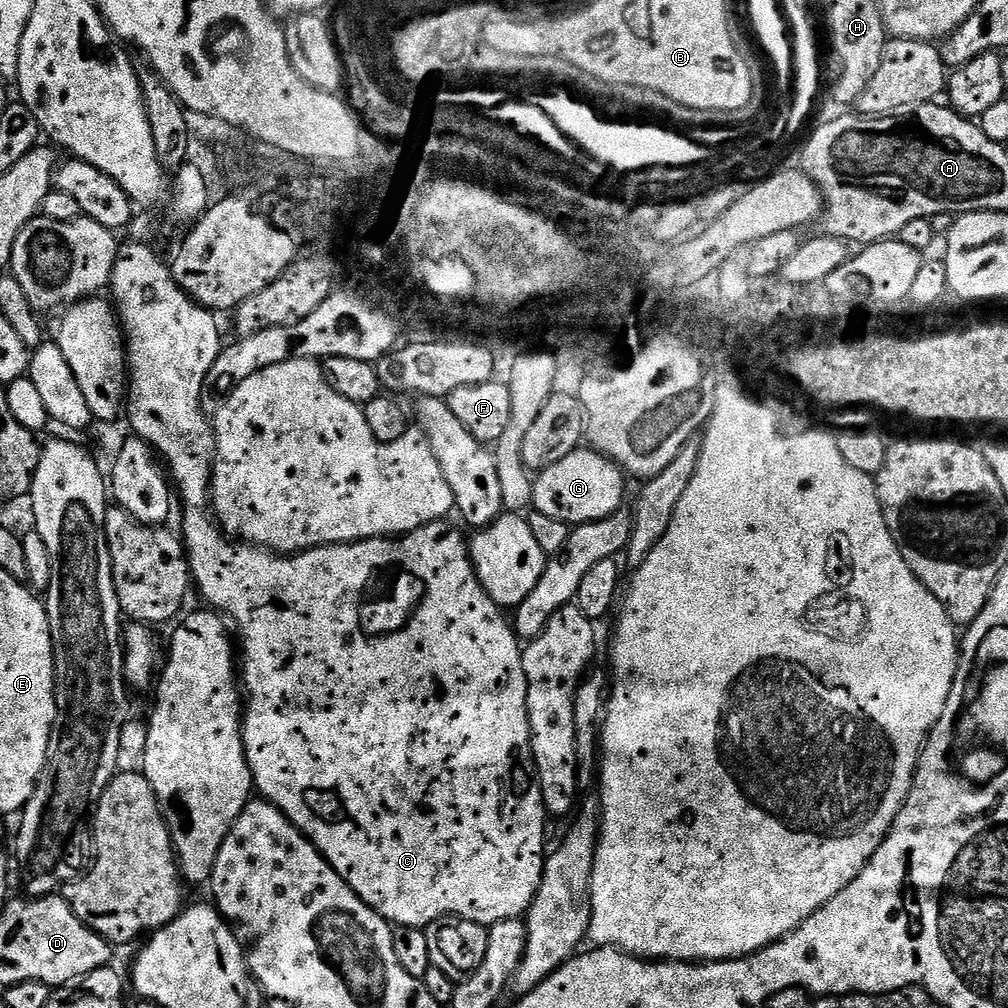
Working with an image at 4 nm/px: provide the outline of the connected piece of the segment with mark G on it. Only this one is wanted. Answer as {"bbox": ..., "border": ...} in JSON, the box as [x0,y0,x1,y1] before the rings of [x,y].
{"bbox":[532,446,625,526],"border":[[[581,446],[566,454],[562,462],[554,462],[554,466],[539,469],[532,482],[532,508],[550,518],[558,518],[558,522],[566,522],[569,526],[589,524],[613,516],[625,507],[624,479],[625,473],[615,460],[609,460],[603,452],[591,447]]]}

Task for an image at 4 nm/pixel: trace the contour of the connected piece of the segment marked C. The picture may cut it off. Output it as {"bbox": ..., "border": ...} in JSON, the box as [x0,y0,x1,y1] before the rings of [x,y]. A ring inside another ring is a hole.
{"bbox":[110,242,546,929],"border":[[[131,242],[132,244],[121,243],[116,253],[116,261],[114,262],[114,270],[112,271],[112,283],[110,285],[111,299],[114,301],[114,307],[120,317],[121,325],[124,329],[124,338],[126,341],[126,351],[128,353],[128,391],[126,393],[126,420],[132,423],[132,428],[139,439],[151,444],[153,449],[161,457],[162,455],[168,459],[166,463],[167,471],[170,473],[171,479],[174,481],[175,487],[178,489],[178,500],[184,503],[184,532],[182,531],[182,543],[186,549],[188,558],[188,571],[191,579],[200,587],[200,592],[204,595],[205,605],[211,606],[213,609],[219,610],[225,617],[236,619],[236,624],[240,627],[240,636],[238,632],[238,640],[244,643],[244,652],[242,648],[242,688],[246,693],[246,707],[242,712],[242,731],[244,733],[244,749],[246,750],[246,758],[248,765],[252,771],[252,782],[255,791],[259,793],[268,803],[275,805],[276,808],[282,810],[286,814],[286,818],[299,832],[303,832],[307,836],[310,843],[315,846],[326,858],[326,862],[342,877],[350,886],[350,890],[354,890],[354,894],[358,894],[358,898],[362,898],[369,904],[370,907],[378,913],[378,915],[388,921],[393,926],[402,928],[423,928],[427,929],[429,924],[433,924],[436,920],[441,920],[443,916],[461,916],[470,922],[478,922],[485,926],[491,926],[502,922],[503,920],[518,920],[527,913],[532,907],[534,898],[540,889],[542,882],[542,874],[544,873],[544,861],[546,859],[546,847],[544,848],[544,816],[546,817],[546,809],[544,799],[542,798],[542,790],[540,789],[540,775],[536,772],[536,763],[534,762],[534,754],[532,753],[532,727],[530,726],[530,718],[528,717],[528,683],[526,682],[526,670],[522,666],[522,651],[521,641],[518,639],[516,629],[510,623],[505,613],[488,597],[484,592],[482,582],[478,578],[478,574],[472,565],[472,553],[470,551],[469,541],[464,540],[464,536],[456,528],[451,528],[448,522],[437,522],[427,524],[413,532],[405,532],[402,536],[395,538],[377,538],[374,540],[358,540],[355,544],[327,544],[321,548],[311,548],[305,552],[297,552],[295,554],[277,554],[266,548],[258,548],[243,542],[237,543],[235,539],[229,538],[221,530],[217,521],[214,519],[213,513],[210,511],[210,485],[212,483],[212,466],[216,455],[216,433],[214,431],[213,421],[204,413],[204,408],[200,405],[200,396],[205,395],[204,383],[208,377],[210,366],[214,366],[214,362],[218,358],[222,341],[220,341],[220,328],[216,325],[216,320],[209,309],[204,308],[201,304],[197,304],[191,296],[186,295],[178,286],[178,282],[172,276],[171,267],[155,252],[154,249],[148,248],[147,243]]]}

